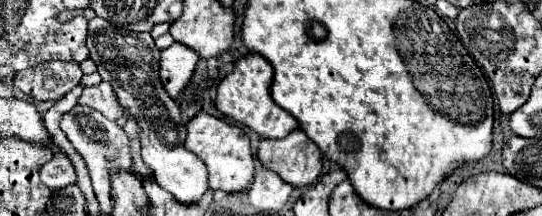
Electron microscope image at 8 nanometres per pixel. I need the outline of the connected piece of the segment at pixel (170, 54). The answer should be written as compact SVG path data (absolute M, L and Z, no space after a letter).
M177 41L161 51L159 77L161 77L165 91L173 99L177 99L183 87L189 83L197 61L199 61L199 55L191 47L181 45Z

